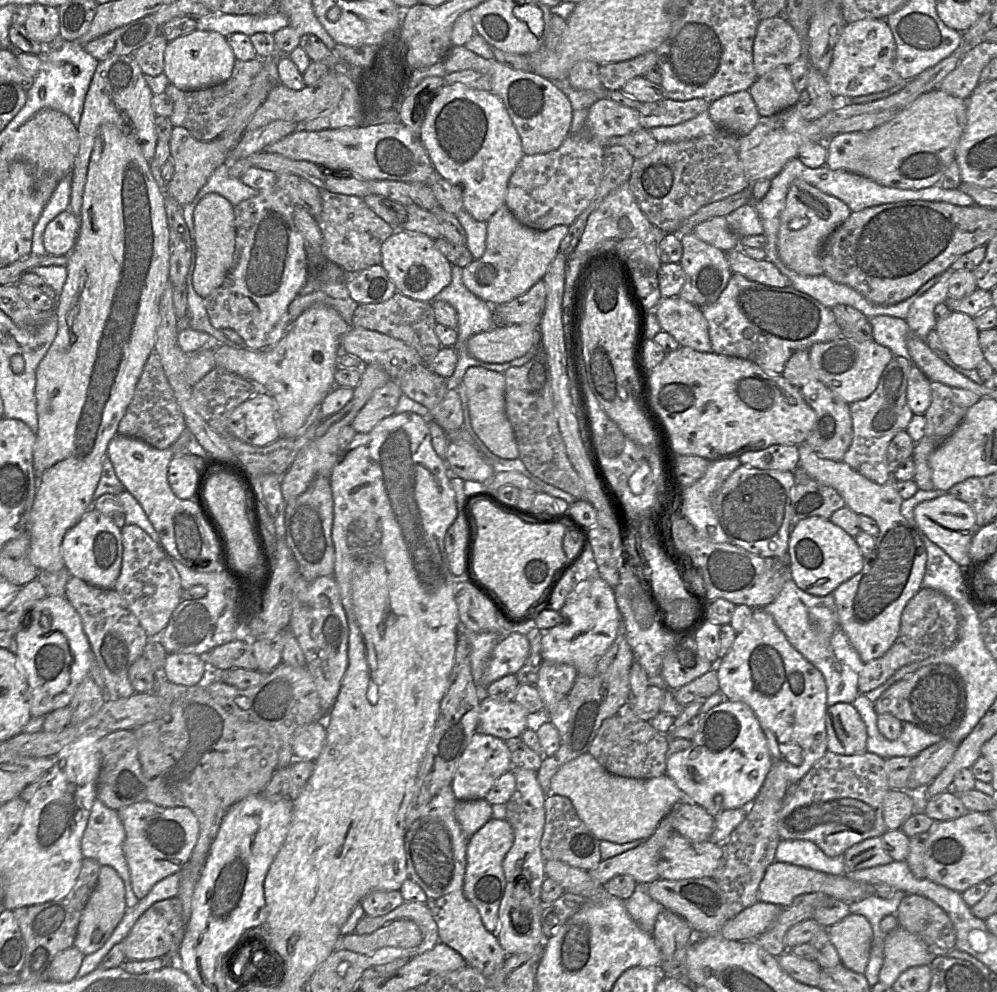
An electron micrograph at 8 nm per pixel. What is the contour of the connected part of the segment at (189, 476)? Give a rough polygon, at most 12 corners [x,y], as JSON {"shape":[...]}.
{"shape":[[174,456],[168,482],[182,500],[192,498],[200,469]]}

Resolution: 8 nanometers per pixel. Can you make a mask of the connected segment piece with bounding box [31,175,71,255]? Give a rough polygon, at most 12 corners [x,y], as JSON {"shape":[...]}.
{"shape":[[71,175],[58,181],[32,234],[31,254],[45,255],[46,225],[69,210]]}

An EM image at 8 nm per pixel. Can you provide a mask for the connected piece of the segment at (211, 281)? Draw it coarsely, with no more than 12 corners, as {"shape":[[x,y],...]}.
{"shape":[[218,193],[194,211],[192,284],[207,298],[235,250],[234,206]]}

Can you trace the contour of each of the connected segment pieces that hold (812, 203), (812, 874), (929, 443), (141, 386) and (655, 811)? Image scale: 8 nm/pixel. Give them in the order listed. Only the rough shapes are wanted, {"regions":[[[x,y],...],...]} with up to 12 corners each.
{"regions":[[[804,180],[788,189],[781,261],[823,274],[822,245],[851,212]],[[774,861],[758,901],[783,908],[799,895],[822,892],[851,903],[873,884]],[[931,382],[925,433],[912,459],[918,489],[934,490],[931,454],[981,397]],[[152,352],[117,434],[156,449],[186,429]],[[589,752],[559,768],[600,841],[648,839],[684,799],[666,773],[614,775]]]}

